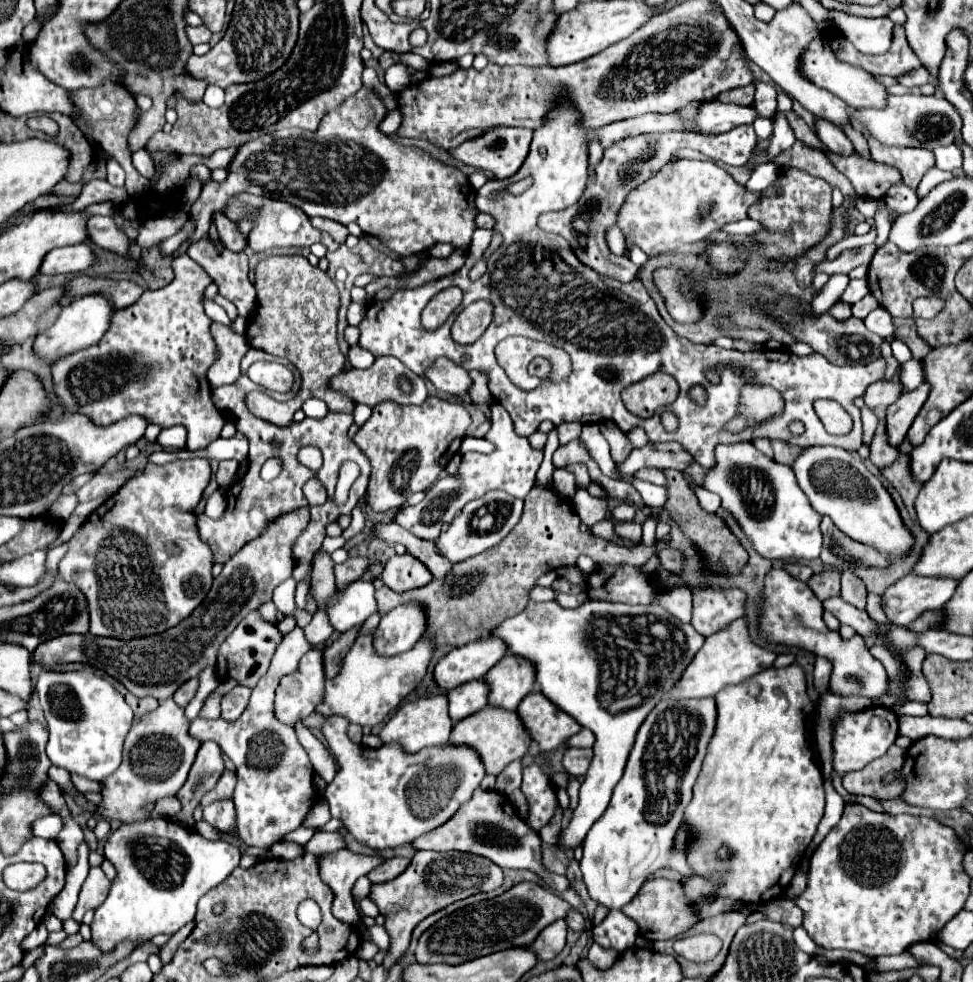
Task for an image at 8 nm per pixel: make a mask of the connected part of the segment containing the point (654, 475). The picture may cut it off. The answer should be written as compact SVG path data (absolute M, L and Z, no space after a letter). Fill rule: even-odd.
M639 469L639 471L635 473L635 477L665 487L665 473L663 473L661 469Z

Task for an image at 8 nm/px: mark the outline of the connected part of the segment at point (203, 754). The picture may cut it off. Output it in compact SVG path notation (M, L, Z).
M205 741L197 753L197 759L189 771L185 785L177 793L177 799L181 801L181 811L173 817L177 825L195 827L193 809L199 805L201 797L215 787L223 769L225 765L223 765L223 755L219 745L215 745L213 741Z

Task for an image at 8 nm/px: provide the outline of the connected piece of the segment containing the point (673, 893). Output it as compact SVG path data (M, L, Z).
M653 879L643 885L643 889L621 909L627 917L631 917L637 927L641 937L647 941L657 941L657 939L675 939L681 933L687 933L701 921L701 917L695 913L691 901L685 897L683 885L679 881L667 881L667 879Z

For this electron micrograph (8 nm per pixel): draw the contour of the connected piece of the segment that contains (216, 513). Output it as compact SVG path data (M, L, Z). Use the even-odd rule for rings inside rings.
M217 489L209 499L207 499L207 507L205 507L205 515L211 519L221 519L221 513L225 511L225 493L221 489Z

